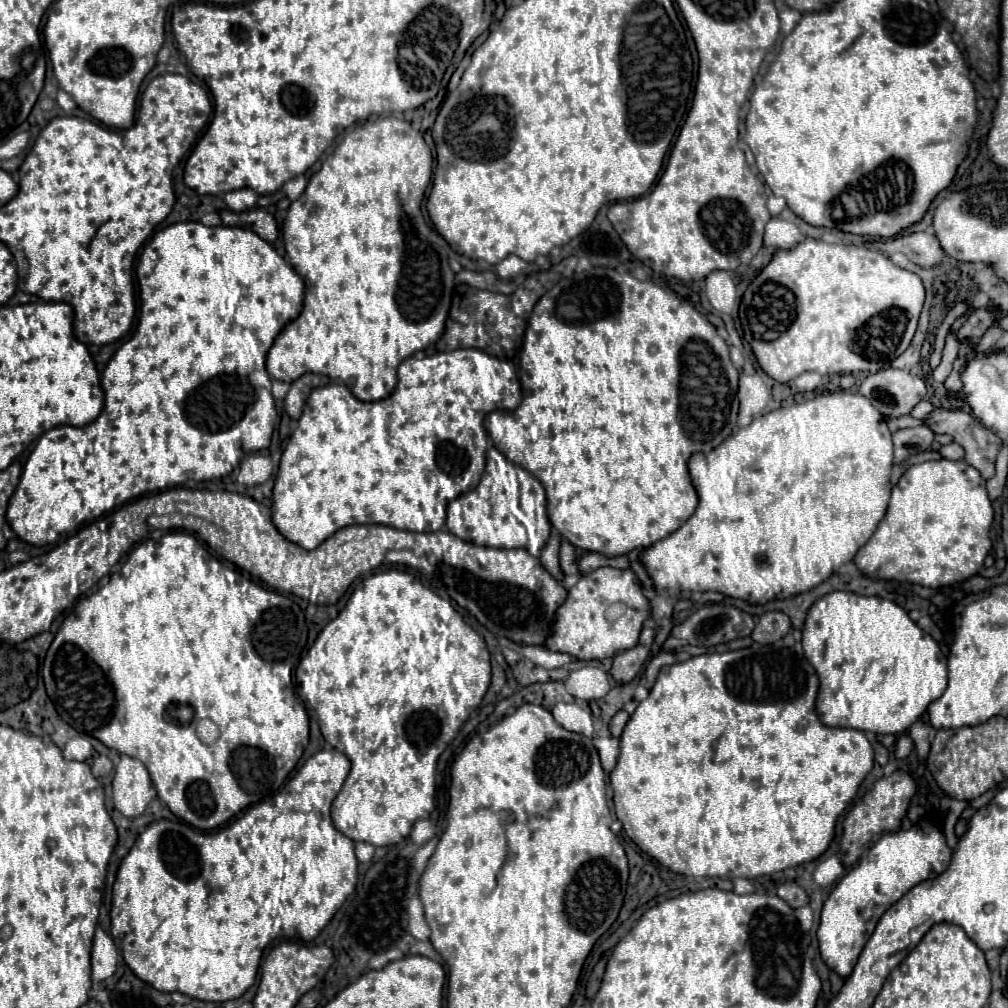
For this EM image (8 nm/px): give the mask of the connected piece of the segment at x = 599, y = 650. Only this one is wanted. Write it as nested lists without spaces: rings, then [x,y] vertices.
[[[598,567],[580,577],[568,591],[566,603],[558,609],[554,633],[546,641],[552,651],[570,653],[578,659],[606,659],[618,651],[626,651],[638,643],[642,623],[650,617],[650,601],[644,597],[642,587],[632,569]]]

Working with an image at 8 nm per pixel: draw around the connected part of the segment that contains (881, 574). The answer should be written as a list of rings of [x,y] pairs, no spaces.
[[[948,459],[912,465],[892,489],[884,519],[854,561],[870,579],[896,579],[924,587],[954,585],[982,569],[992,549],[992,521],[992,501],[974,467]]]

